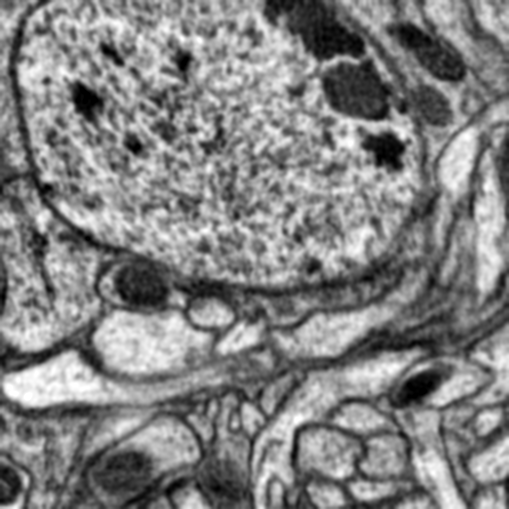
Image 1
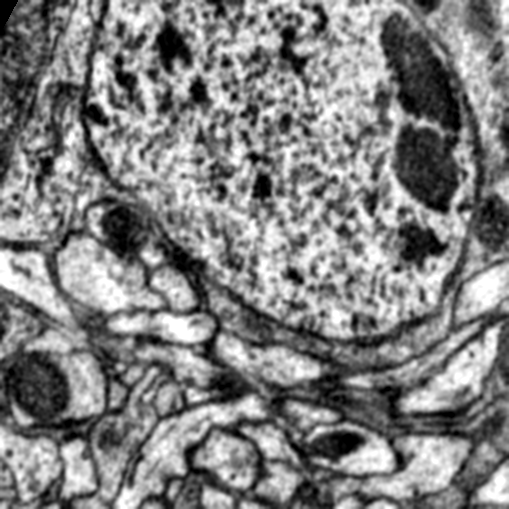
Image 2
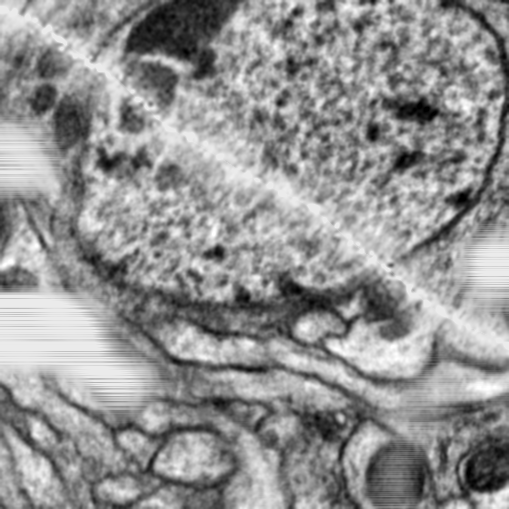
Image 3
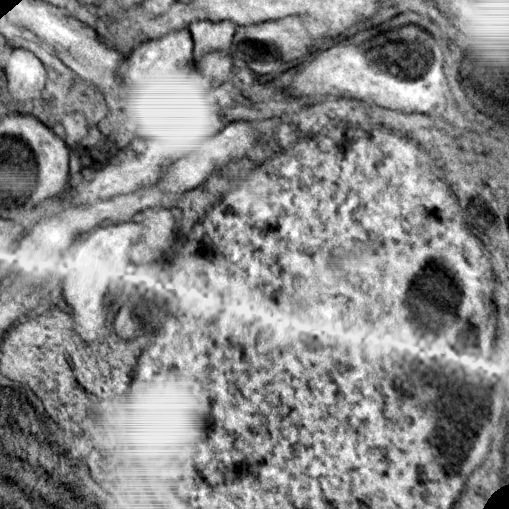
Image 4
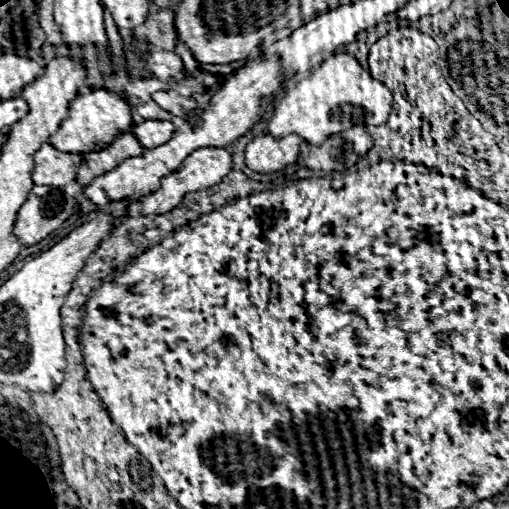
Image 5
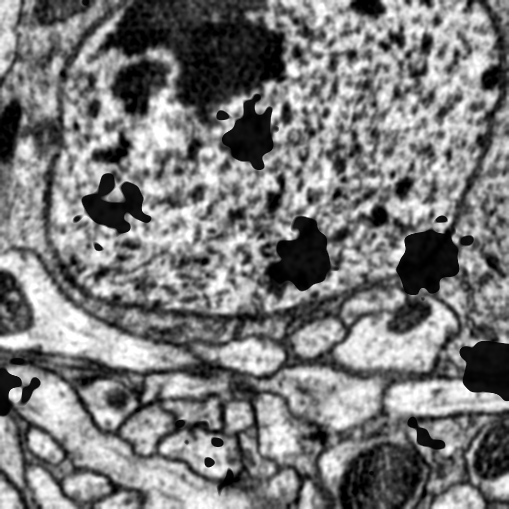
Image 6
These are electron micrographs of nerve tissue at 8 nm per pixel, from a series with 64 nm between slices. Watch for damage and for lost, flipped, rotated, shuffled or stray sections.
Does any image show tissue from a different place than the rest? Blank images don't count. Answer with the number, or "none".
none

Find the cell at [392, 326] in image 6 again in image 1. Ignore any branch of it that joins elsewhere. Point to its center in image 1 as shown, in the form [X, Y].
[165, 343]

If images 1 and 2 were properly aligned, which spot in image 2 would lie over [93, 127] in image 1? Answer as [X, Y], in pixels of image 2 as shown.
[164, 68]

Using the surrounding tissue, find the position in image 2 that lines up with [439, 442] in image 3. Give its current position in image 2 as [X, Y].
[6, 331]

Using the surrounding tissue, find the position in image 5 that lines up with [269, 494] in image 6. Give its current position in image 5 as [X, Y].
[132, 58]

